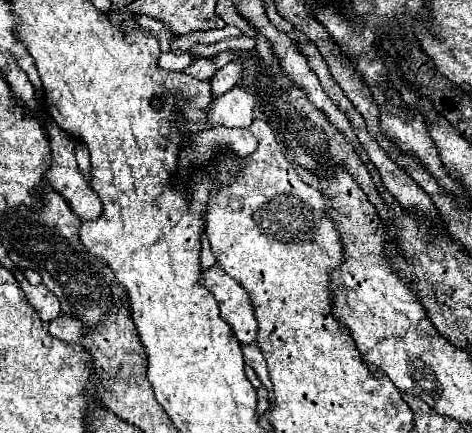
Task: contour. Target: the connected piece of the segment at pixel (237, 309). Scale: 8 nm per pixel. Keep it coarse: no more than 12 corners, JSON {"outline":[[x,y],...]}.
{"outline":[[219,264],[199,282],[241,344],[257,340],[257,320],[241,284]]}

